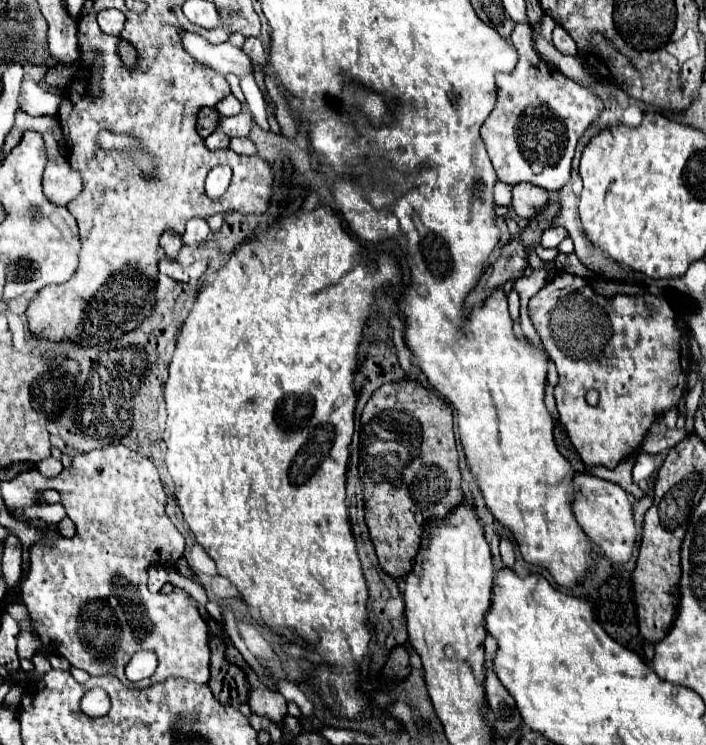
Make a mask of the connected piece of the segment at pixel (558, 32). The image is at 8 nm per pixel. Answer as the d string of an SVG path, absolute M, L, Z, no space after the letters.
M557 24L553 28L553 46L561 52L561 54L567 54L567 56L579 56L579 48L577 48L577 42L567 34L567 30Z

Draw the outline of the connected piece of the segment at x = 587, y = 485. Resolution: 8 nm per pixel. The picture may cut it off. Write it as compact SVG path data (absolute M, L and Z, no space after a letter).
M575 474L573 488L575 488L575 500L571 504L573 514L579 526L589 536L595 550L609 556L609 560L613 562L627 562L635 544L635 524L627 492L619 484L595 478L591 474Z

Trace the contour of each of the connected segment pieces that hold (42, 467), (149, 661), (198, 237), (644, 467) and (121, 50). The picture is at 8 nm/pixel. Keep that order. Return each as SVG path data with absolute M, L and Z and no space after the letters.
M47 458L47 460L43 460L41 464L37 464L37 470L43 472L45 476L55 476L55 474L59 474L59 472L63 470L63 466L61 466L61 462L55 460L55 458Z
M141 650L141 652L137 652L131 658L125 674L127 676L151 676L155 670L157 670L157 656L155 656L155 652Z
M193 218L193 220L187 222L187 230L185 230L185 234L181 238L183 238L183 244L195 246L195 244L205 242L207 236L209 236L207 222L203 218Z
M641 452L639 458L637 458L637 464L633 468L633 482L639 484L641 480L647 480L653 474L653 470L655 470L655 462L653 462L651 454Z
M121 40L121 42L119 42L119 46L117 46L117 54L119 54L119 58L121 58L121 62L123 62L125 66L129 66L131 70L135 70L135 68L137 68L139 52L137 52L135 44L129 44L127 40Z

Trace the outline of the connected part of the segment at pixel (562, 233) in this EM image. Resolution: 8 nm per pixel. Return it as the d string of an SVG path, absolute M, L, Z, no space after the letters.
M551 226L545 230L545 238L541 240L541 246L545 248L557 248L559 242L567 236L567 230L561 228L561 226Z

